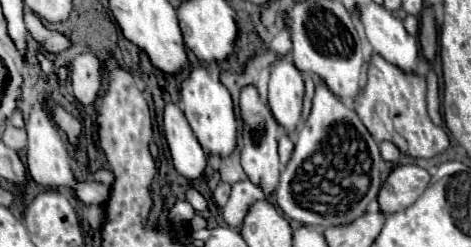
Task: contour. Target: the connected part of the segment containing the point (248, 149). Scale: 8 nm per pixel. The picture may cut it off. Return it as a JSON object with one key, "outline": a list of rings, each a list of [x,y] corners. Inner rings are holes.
{"outline":[[[245,85],[241,87],[241,95],[239,95],[239,113],[241,113],[241,121],[243,121],[243,149],[241,149],[241,165],[247,173],[247,177],[251,181],[257,181],[259,185],[263,185],[265,193],[269,195],[271,191],[275,191],[277,181],[279,181],[279,173],[281,173],[281,163],[279,163],[279,153],[277,153],[277,131],[279,131],[279,123],[275,121],[269,105],[265,105],[259,99],[259,91],[255,85]]]}

